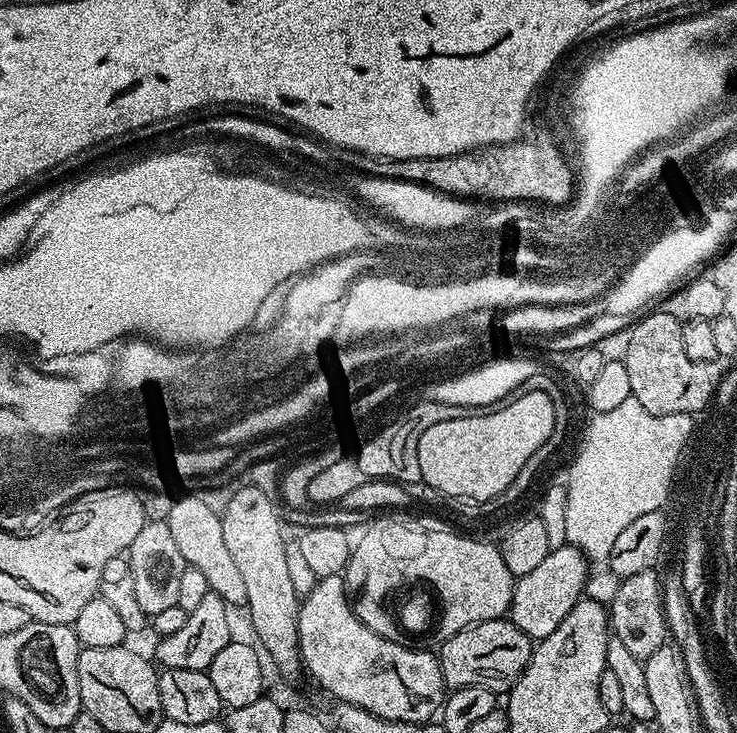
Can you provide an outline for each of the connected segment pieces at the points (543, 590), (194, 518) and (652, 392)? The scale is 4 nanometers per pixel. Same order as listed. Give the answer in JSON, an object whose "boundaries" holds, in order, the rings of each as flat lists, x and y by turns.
{"boundaries":[[[563,544,560,548,553,548,546,559,530,574,519,577,512,585,512,607,510,619,533,641,544,640,566,618,566,614,584,596,584,587,590,575,589,557,572,544]],[[190,494,173,501,166,522,185,563,205,575,209,591,223,599,227,605,245,605,246,582,243,581,242,570,235,565,234,558,227,549,220,517,221,515,206,507,196,494]],[[666,310,652,312,645,320,631,325,628,349,622,353,626,370,630,373,632,397,650,414,665,416,677,414,685,409,697,408,703,412,713,403,718,376,712,373,713,365,703,360,690,358,682,346,682,324]]]}

